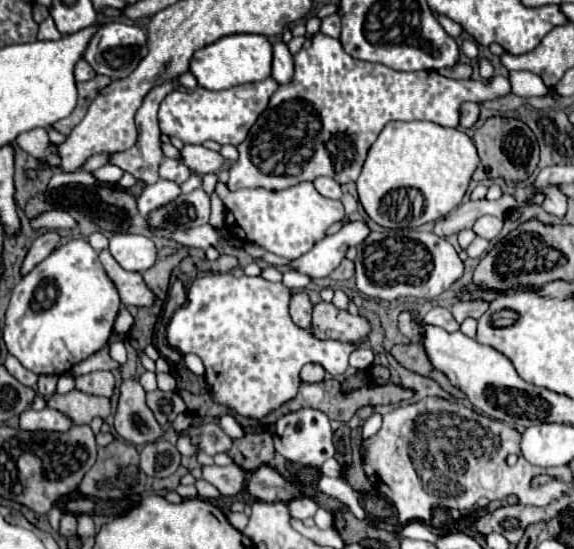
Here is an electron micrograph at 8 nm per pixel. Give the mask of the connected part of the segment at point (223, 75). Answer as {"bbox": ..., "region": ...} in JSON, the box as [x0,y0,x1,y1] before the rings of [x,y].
{"bbox":[190,34,272,90],"region":[[[232,34],[216,40],[194,52],[190,60],[190,74],[198,80],[198,86],[206,90],[226,90],[246,82],[258,82],[270,76],[272,46],[266,36],[258,34]]]}

